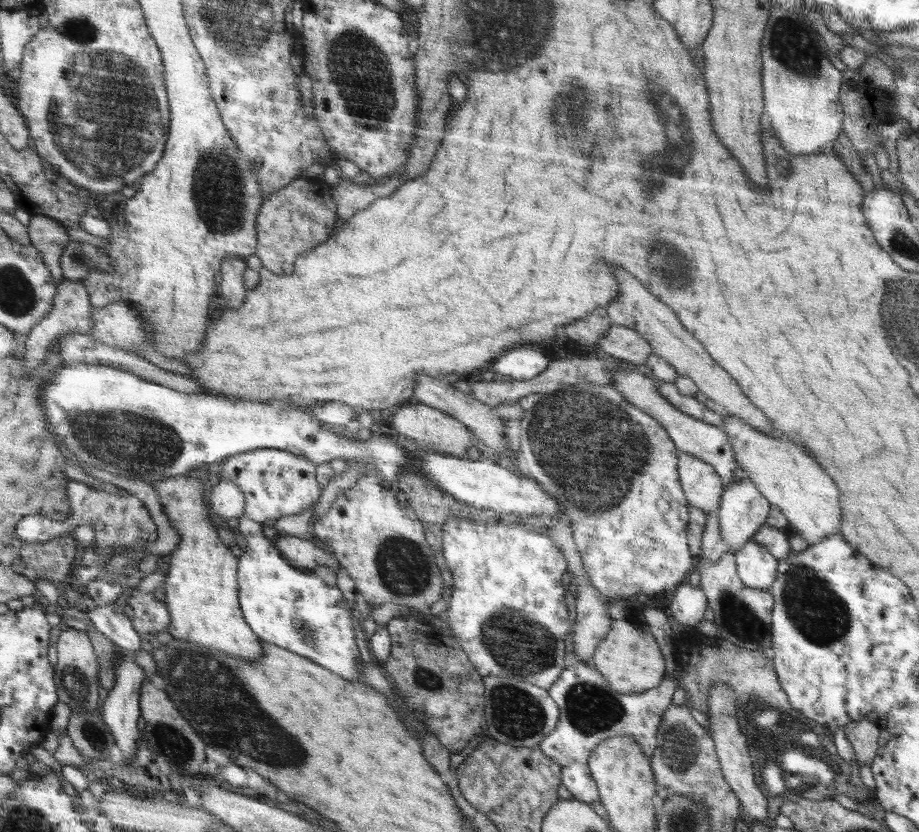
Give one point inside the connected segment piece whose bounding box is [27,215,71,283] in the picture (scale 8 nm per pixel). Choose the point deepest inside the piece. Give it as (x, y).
(49, 237)

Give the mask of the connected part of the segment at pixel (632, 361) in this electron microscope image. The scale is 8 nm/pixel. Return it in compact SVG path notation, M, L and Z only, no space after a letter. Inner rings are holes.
M622 325L611 326L604 338L600 338L598 348L621 362L637 367L643 367L652 353L651 344L639 332Z

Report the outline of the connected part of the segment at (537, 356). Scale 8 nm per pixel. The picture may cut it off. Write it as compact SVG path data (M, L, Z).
M521 345L501 354L492 365L497 378L510 376L514 381L534 379L549 366L550 360L540 349Z

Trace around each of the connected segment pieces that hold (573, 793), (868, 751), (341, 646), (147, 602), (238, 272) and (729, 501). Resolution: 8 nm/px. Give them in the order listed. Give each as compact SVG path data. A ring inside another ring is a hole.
M580 662L576 666L570 666L566 671L561 672L557 683L547 690L549 696L560 709L560 718L557 726L542 740L540 749L542 754L551 758L563 769L562 786L566 796L588 803L600 802L600 790L597 788L597 781L593 779L589 768L589 759L592 752L606 739L615 736L628 735L635 738L641 744L646 756L652 756L657 748L657 733L660 731L661 719L665 715L665 709L672 704L674 692L679 681L676 677L666 677L659 687L649 691L638 693L620 693L613 689L609 680L598 671L590 662Z
M866 718L844 725L844 733L855 750L858 764L872 766L882 725L882 722L870 722Z
M244 513L238 520L238 526L236 528L237 533L243 539L243 549L244 553L242 554L241 564L238 567L238 580L241 585L241 611L245 615L245 621L250 625L250 628L253 629L257 635L264 639L266 642L278 645L279 648L288 649L289 652L298 653L298 656L302 656L308 658L308 660L312 660L314 664L321 665L322 668L329 669L330 672L337 673L338 676L344 678L344 680L349 680L350 682L360 682L354 681L354 678L358 678L358 674L360 674L360 666L362 666L362 660L360 660L360 654L358 654L358 648L356 648L356 640L354 640L354 628L352 628L352 616L350 616L350 608L346 606L346 602L344 602L344 596L342 596L342 592L338 590L338 588L332 588L324 577L314 576L314 574L304 574L304 572L300 572L300 570L296 570L294 568L294 572L280 572L280 570L284 570L286 566L290 566L290 564L286 564L286 560L280 556L280 552L272 546L272 542L262 534L262 527L260 522L256 522L255 520L250 520L246 513Z
M134 592L123 607L140 638L147 639L153 632L166 631L172 622L167 604L150 593Z
M230 256L222 263L222 282L219 285L219 294L226 298L228 306L240 306L246 296L246 285L243 279L247 269L246 261L242 257Z
M740 479L725 486L716 515L724 542L727 542L732 553L742 548L742 545L750 541L752 535L760 530L760 527L767 521L770 509L771 504L750 479Z

